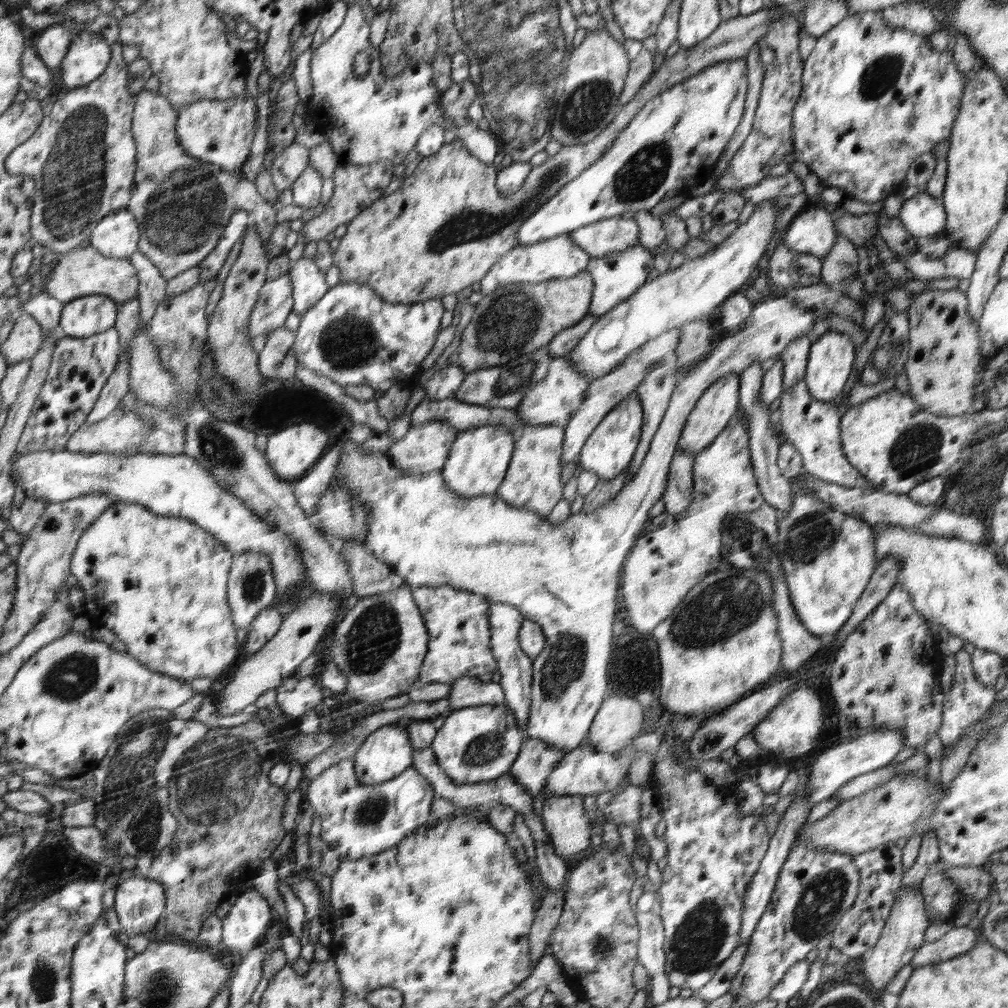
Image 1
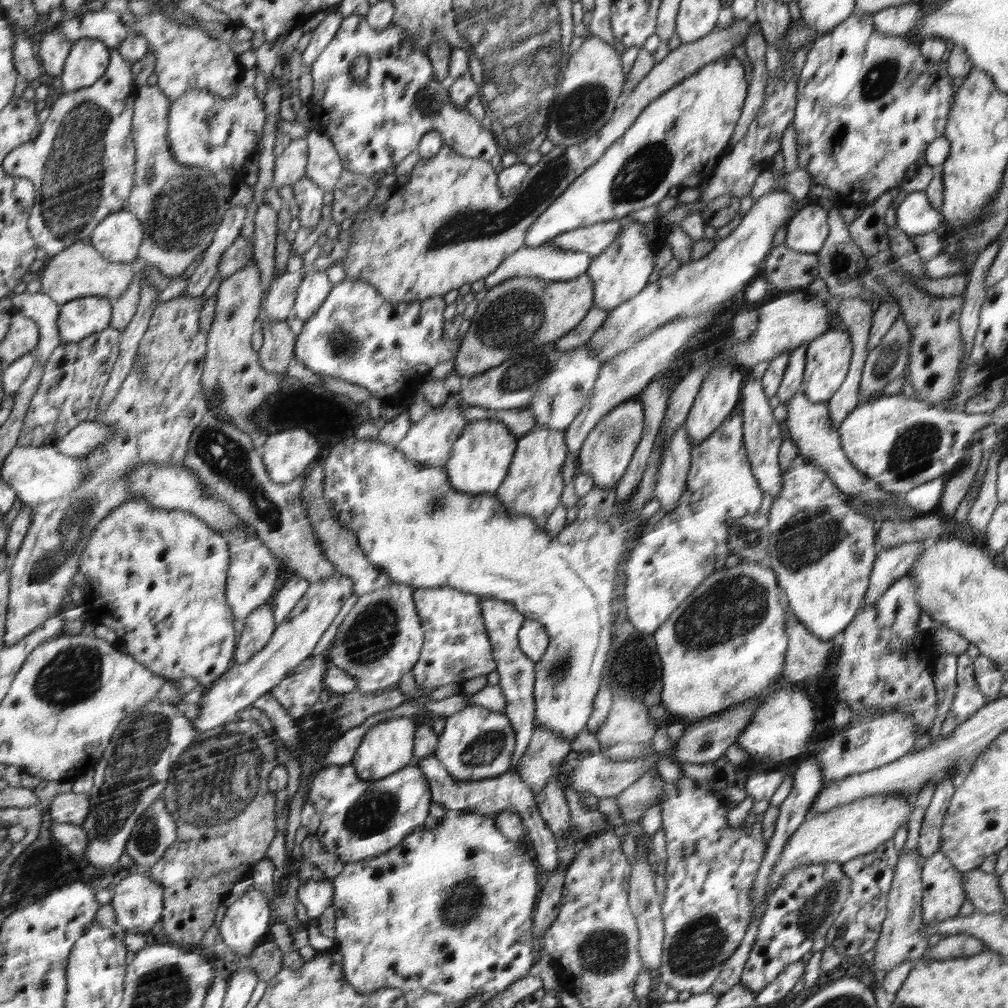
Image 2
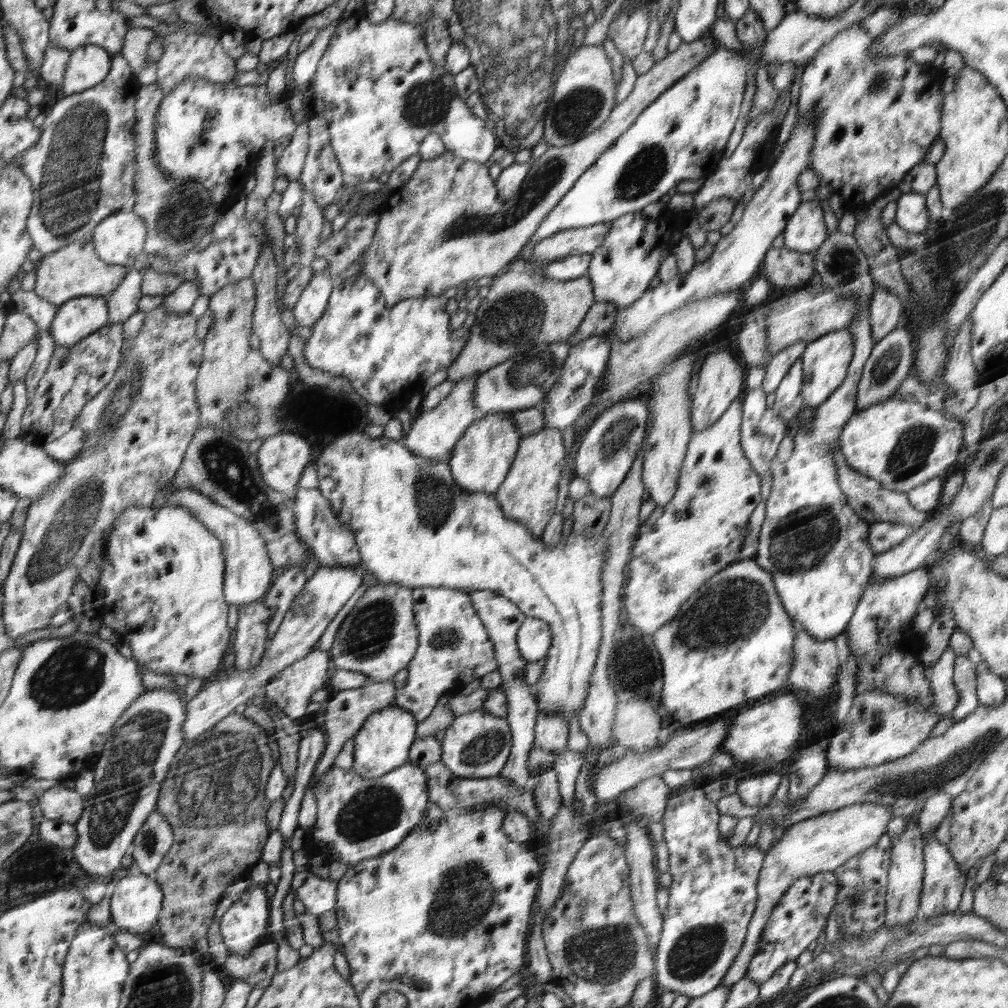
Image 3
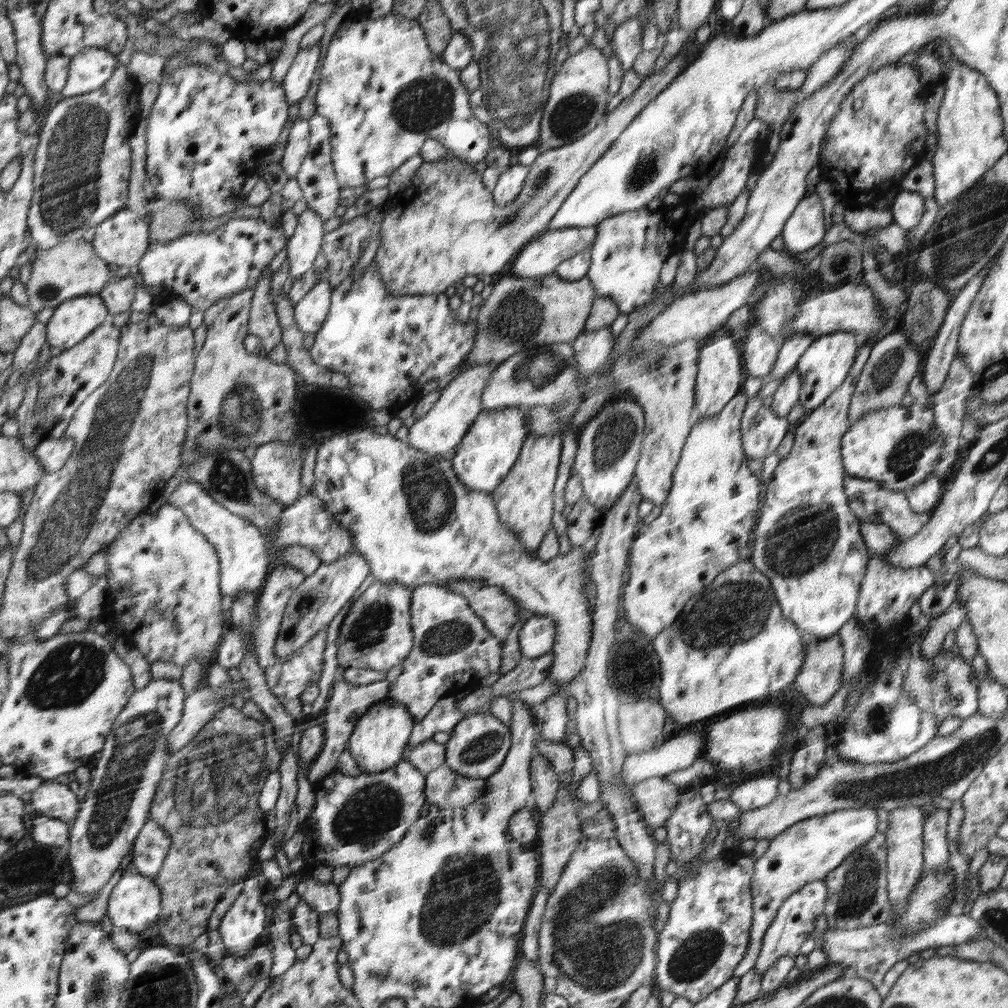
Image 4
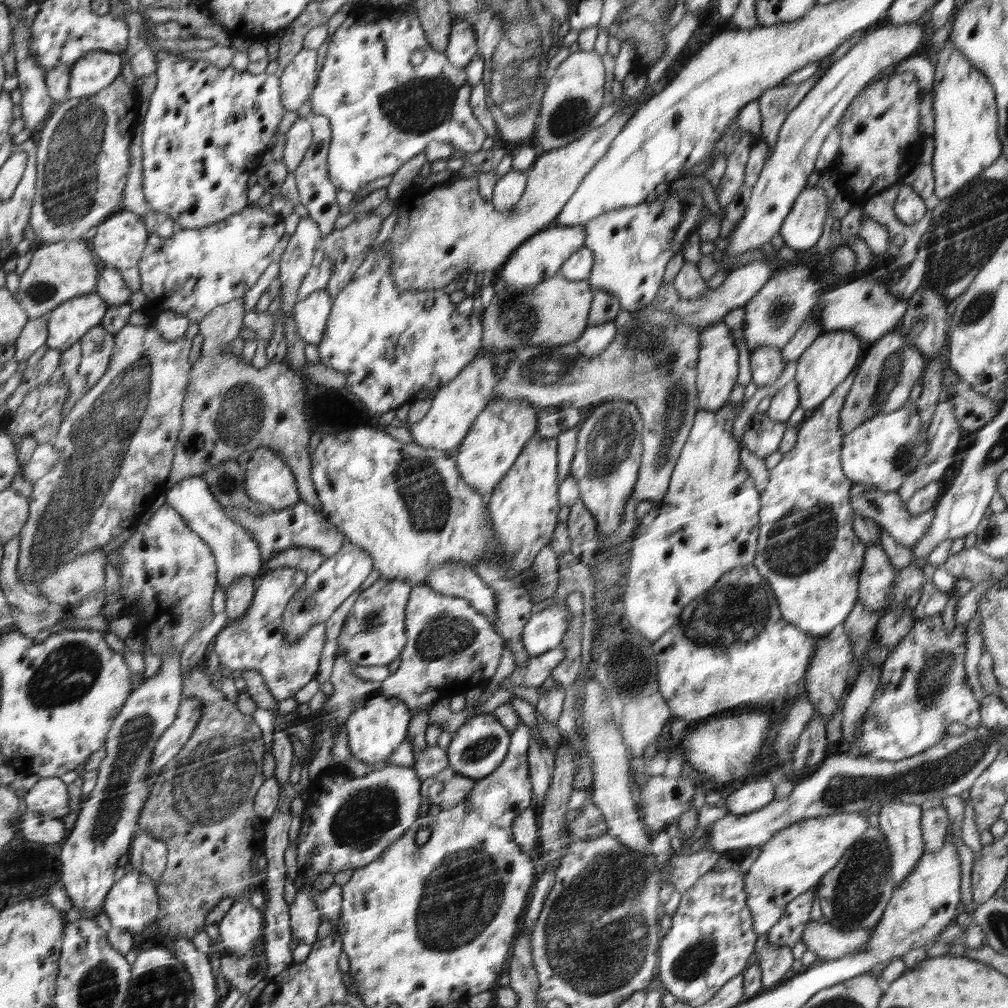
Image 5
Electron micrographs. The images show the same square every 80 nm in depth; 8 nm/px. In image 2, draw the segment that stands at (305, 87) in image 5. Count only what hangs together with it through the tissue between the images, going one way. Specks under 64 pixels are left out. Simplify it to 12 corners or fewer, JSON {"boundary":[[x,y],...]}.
{"boundary":[[330,13],[311,31],[301,66],[311,66],[338,32],[344,17]]}

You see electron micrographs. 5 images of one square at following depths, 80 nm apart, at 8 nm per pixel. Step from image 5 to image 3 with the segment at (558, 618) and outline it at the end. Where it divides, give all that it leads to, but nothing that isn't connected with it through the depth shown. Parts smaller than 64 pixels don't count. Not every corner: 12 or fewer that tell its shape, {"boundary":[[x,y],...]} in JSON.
{"boundary":[[527,616],[517,632],[523,659],[546,658],[549,623]]}

